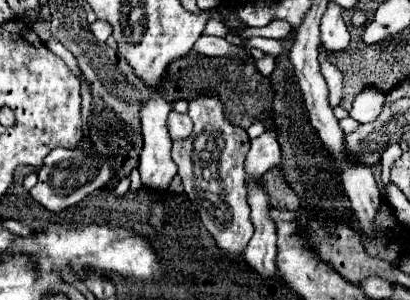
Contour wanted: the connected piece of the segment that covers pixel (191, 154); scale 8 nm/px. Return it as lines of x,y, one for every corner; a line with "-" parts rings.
199,96
189,102
189,118
195,124
191,136
173,142
173,162
179,168
185,194
195,204
215,244
227,254
241,254
253,236
243,170
249,138
243,128
233,126
223,116
223,104
215,96

